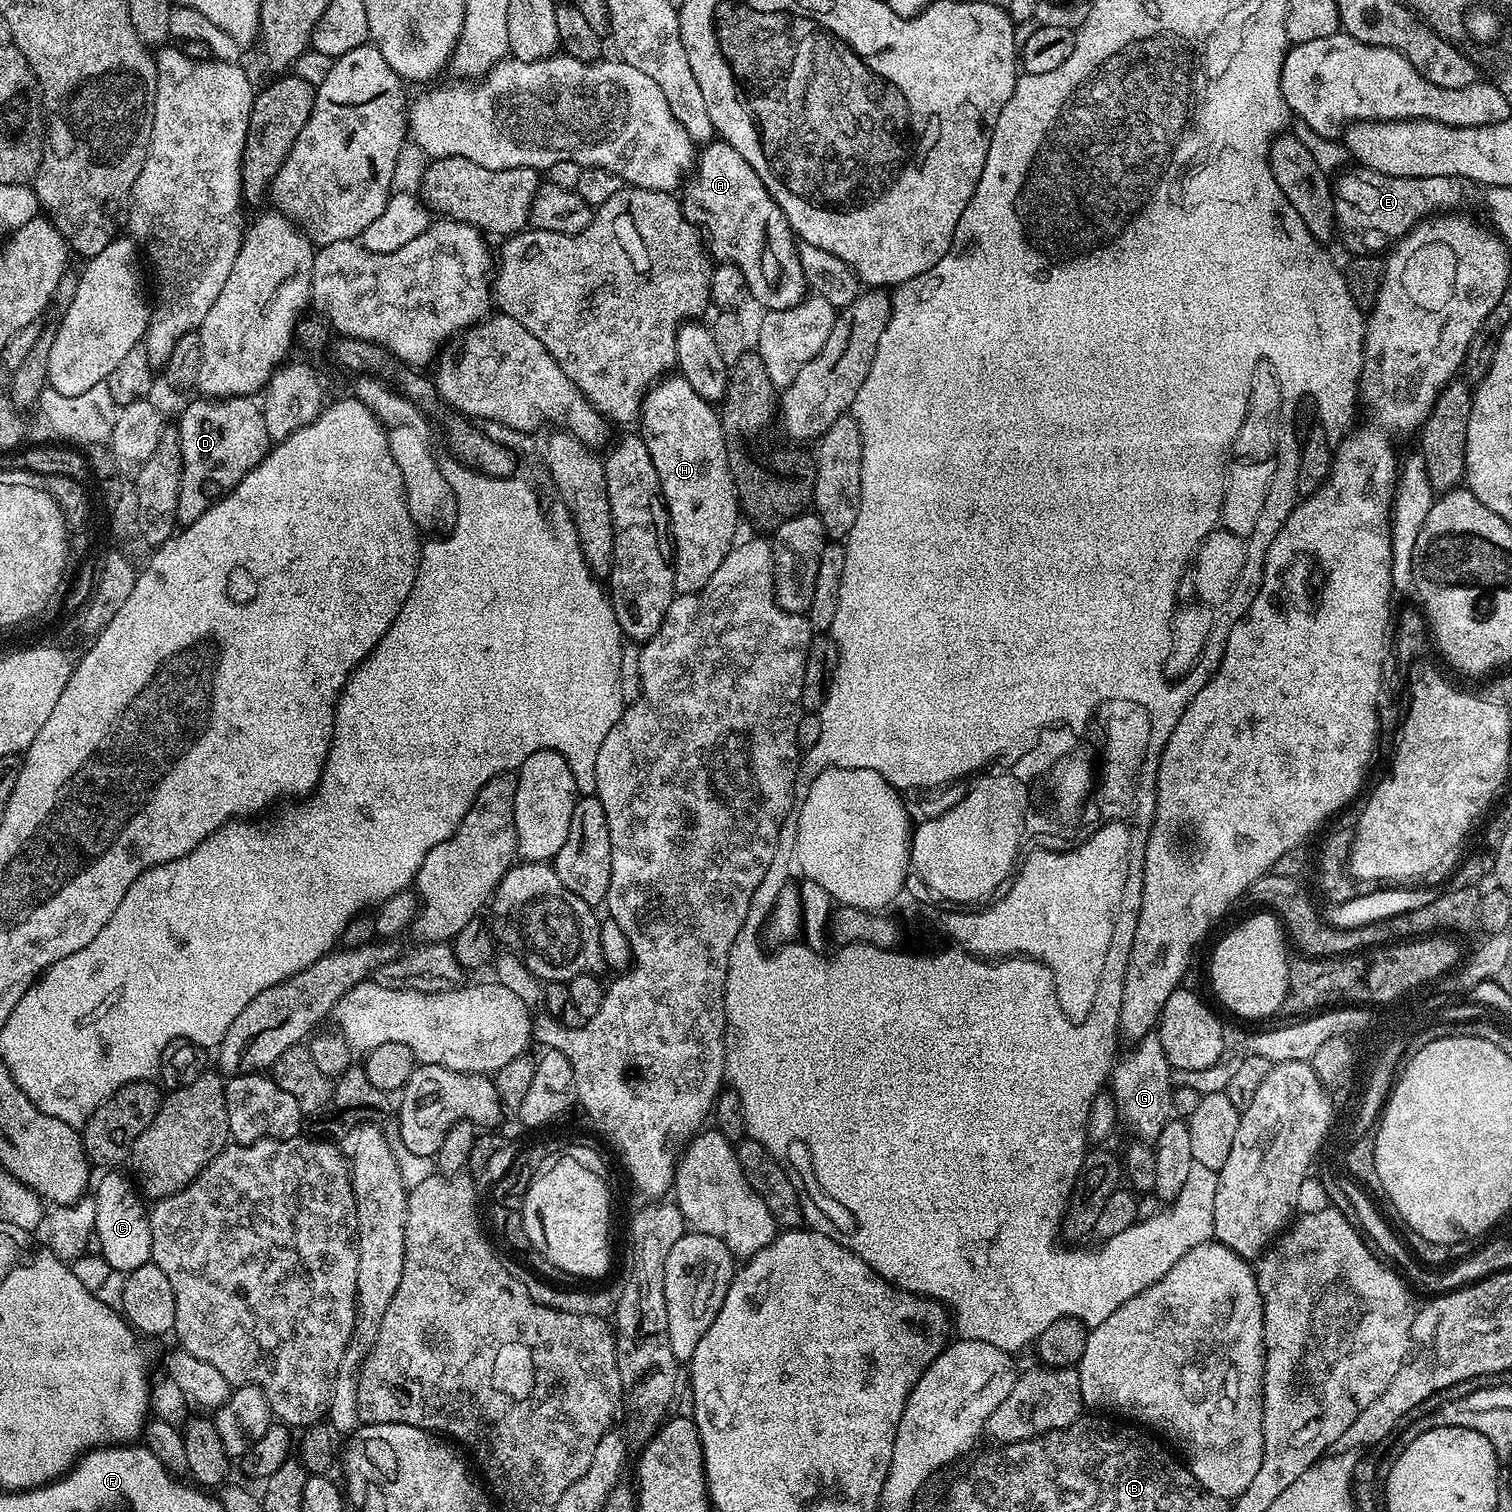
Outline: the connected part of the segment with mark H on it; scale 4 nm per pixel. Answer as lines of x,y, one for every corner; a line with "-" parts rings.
669,374
656,381
647,392
644,393
644,403
642,405
642,419
639,421
639,435
644,437
646,442
646,450
650,450
650,458
654,462
654,470
658,470
658,478
660,479
660,495
664,498
664,507
668,510
668,523
670,525
670,539
674,549
674,586
676,592
683,594
685,592
697,592
706,586
706,582
710,582
710,578
714,578
714,570
718,570
718,566
722,566
722,562
726,558
726,554
737,543
736,527
742,521
742,513
740,511
740,502
736,498
736,483
732,481
732,471
728,465
728,456
726,446
723,440
723,430
721,428
721,413
714,407
713,401
707,400
699,396
694,390
694,386
690,386
690,382
686,382
686,378
679,374

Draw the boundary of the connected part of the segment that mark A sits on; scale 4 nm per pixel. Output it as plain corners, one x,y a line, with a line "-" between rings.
716,138
699,149
694,165
694,175
683,189
682,207
684,216
695,224
701,233
706,234
706,248
709,253
716,252
715,259
734,264
742,274
747,295
761,304
761,309
773,312
793,308
806,296
806,285
796,252
797,241
792,227
782,214
778,202
762,186
762,178
754,174
754,166
734,150
725,140

